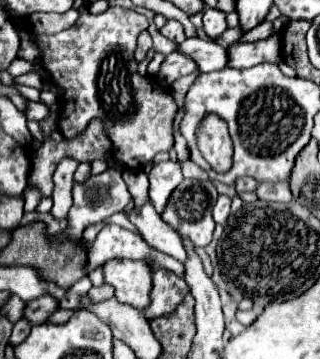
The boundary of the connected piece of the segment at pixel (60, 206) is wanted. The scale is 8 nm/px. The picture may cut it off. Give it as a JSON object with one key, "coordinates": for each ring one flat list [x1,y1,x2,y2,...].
{"coordinates":[[62,159,52,175,54,179,54,193,52,193,52,217,64,219,68,215,68,207,72,205,72,175,78,167,78,161,74,159]]}

